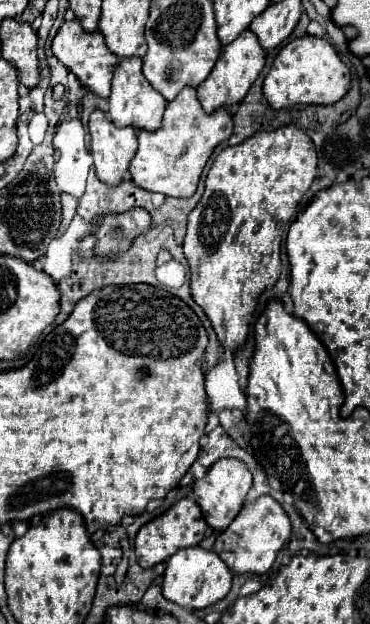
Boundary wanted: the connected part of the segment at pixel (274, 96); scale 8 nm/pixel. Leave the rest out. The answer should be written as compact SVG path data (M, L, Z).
M303 35L291 39L275 57L273 67L269 69L263 81L263 95L273 109L285 109L295 103L313 103L313 105L331 105L339 101L349 89L349 69L343 65L333 45L323 37Z

